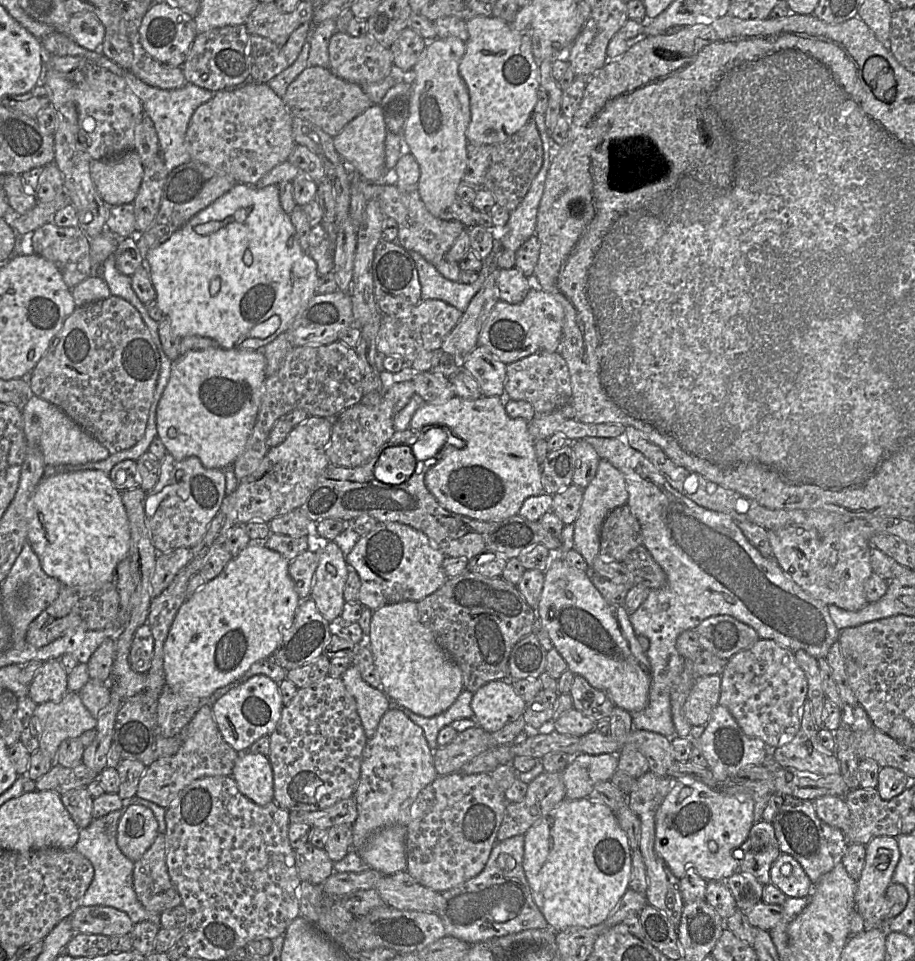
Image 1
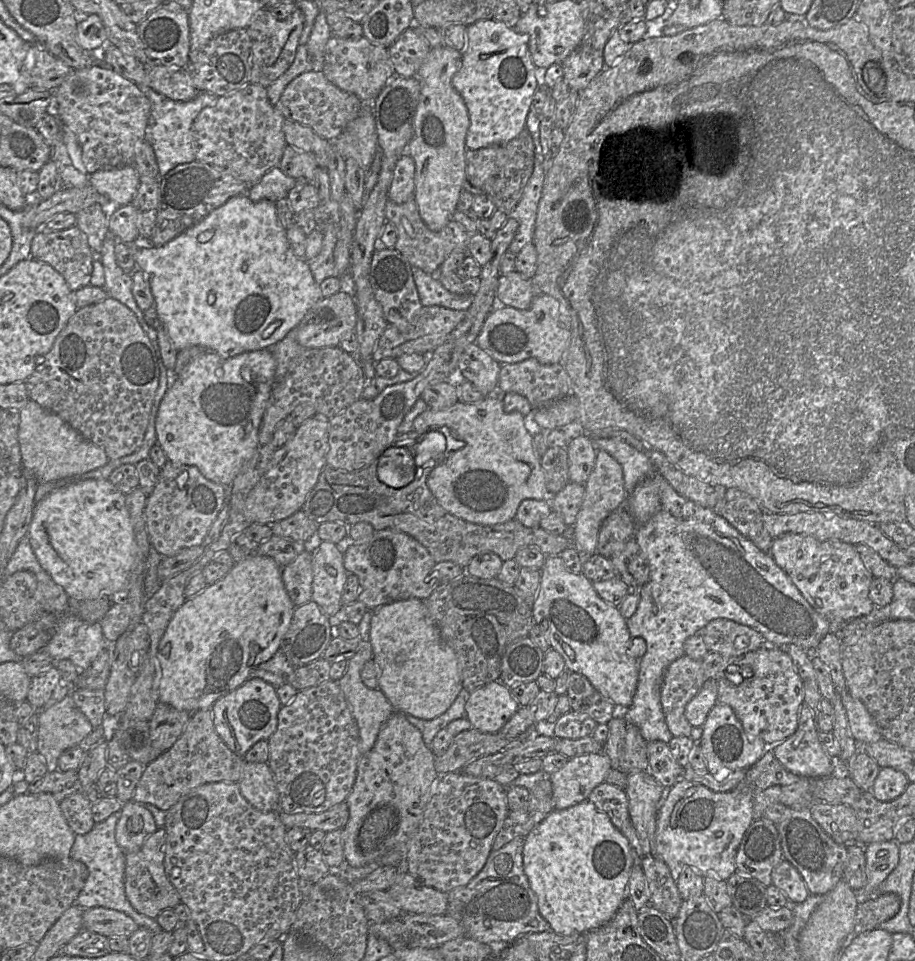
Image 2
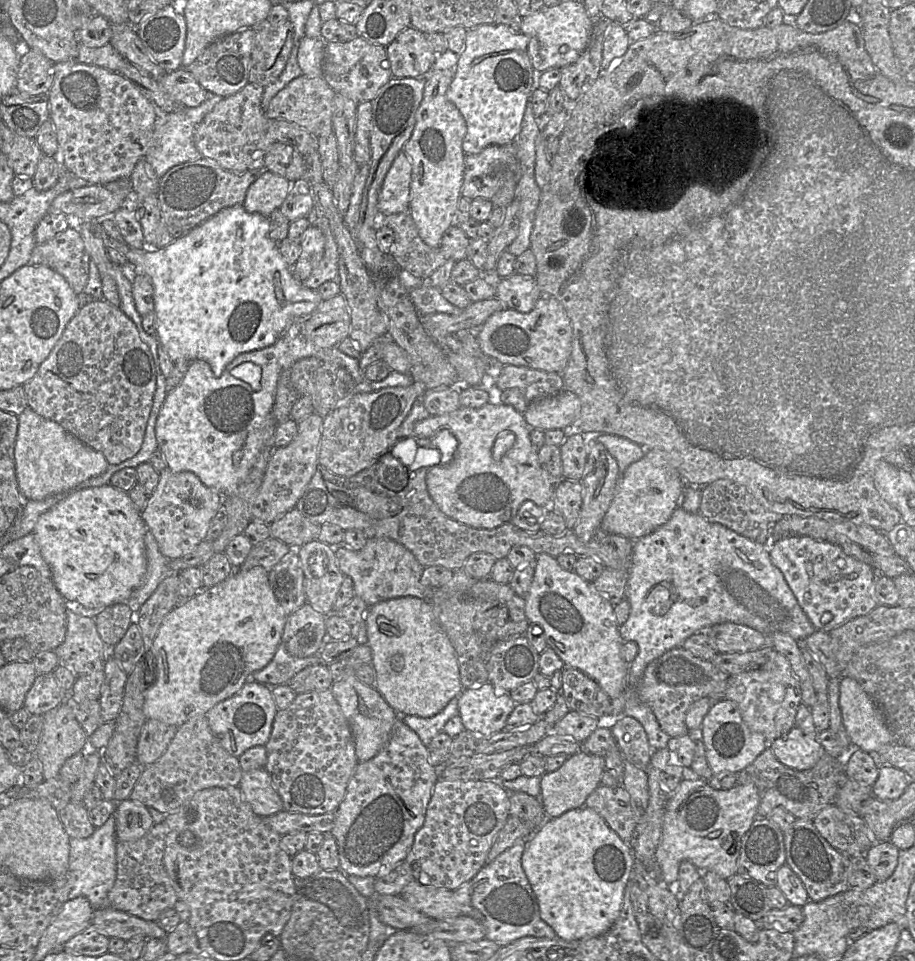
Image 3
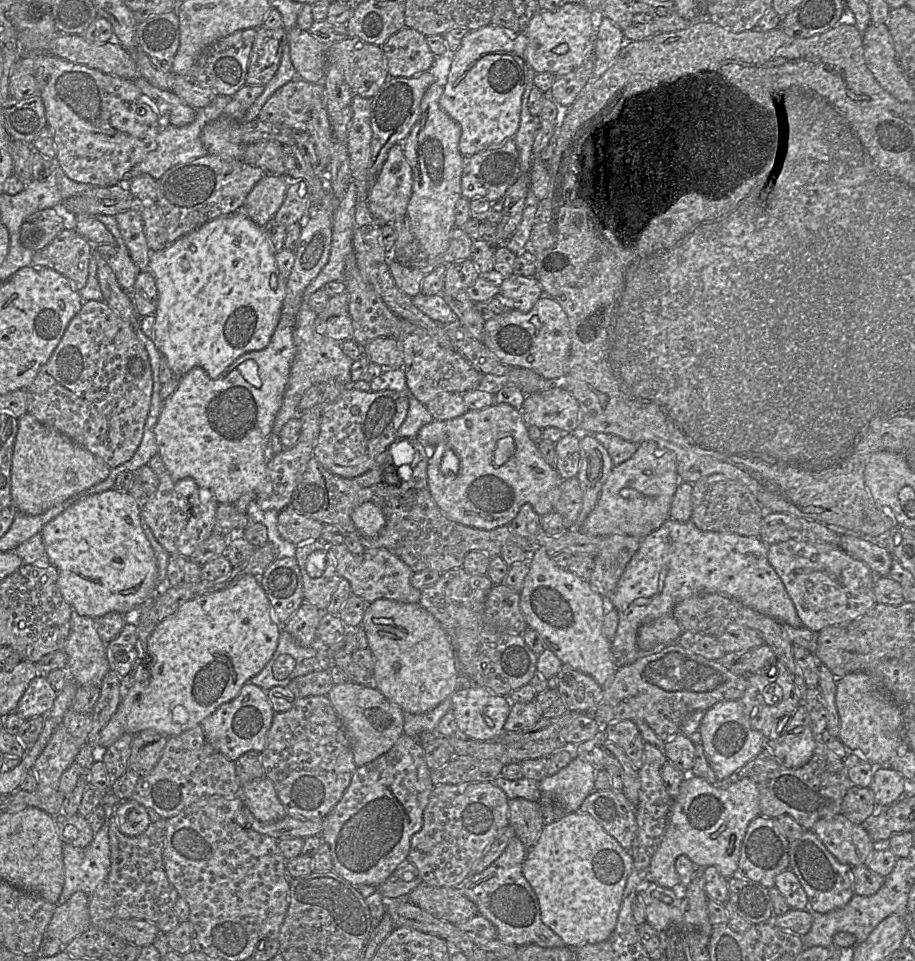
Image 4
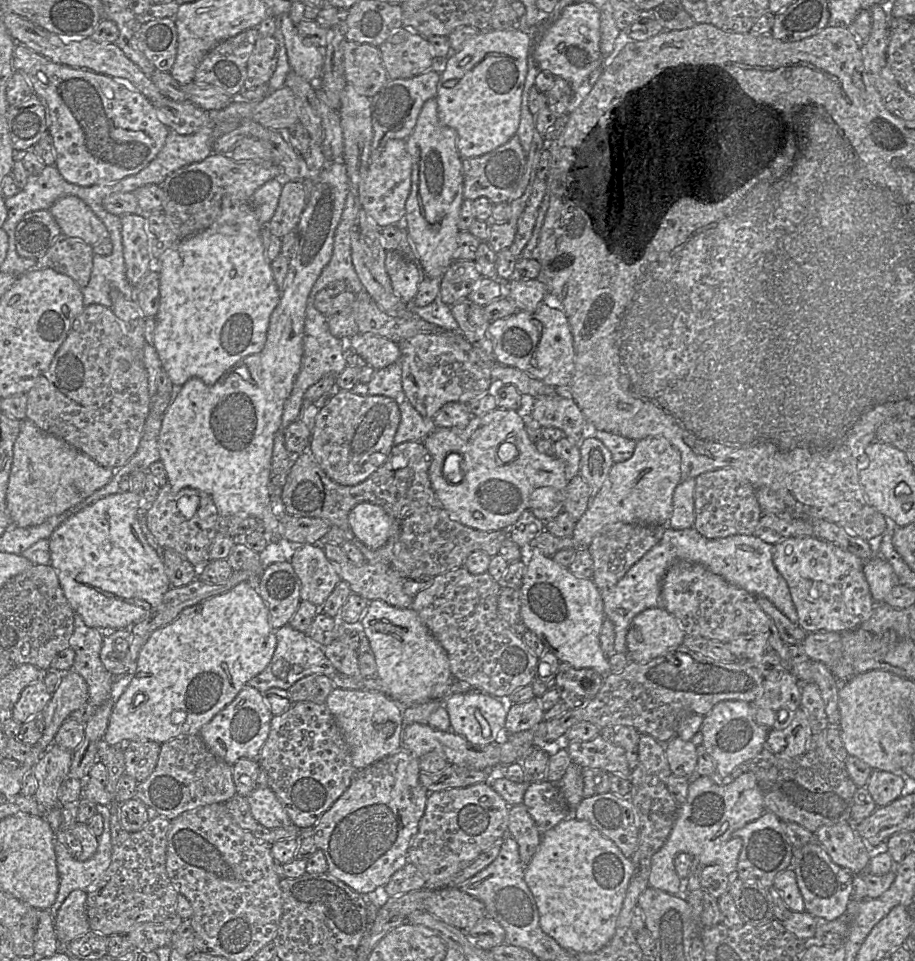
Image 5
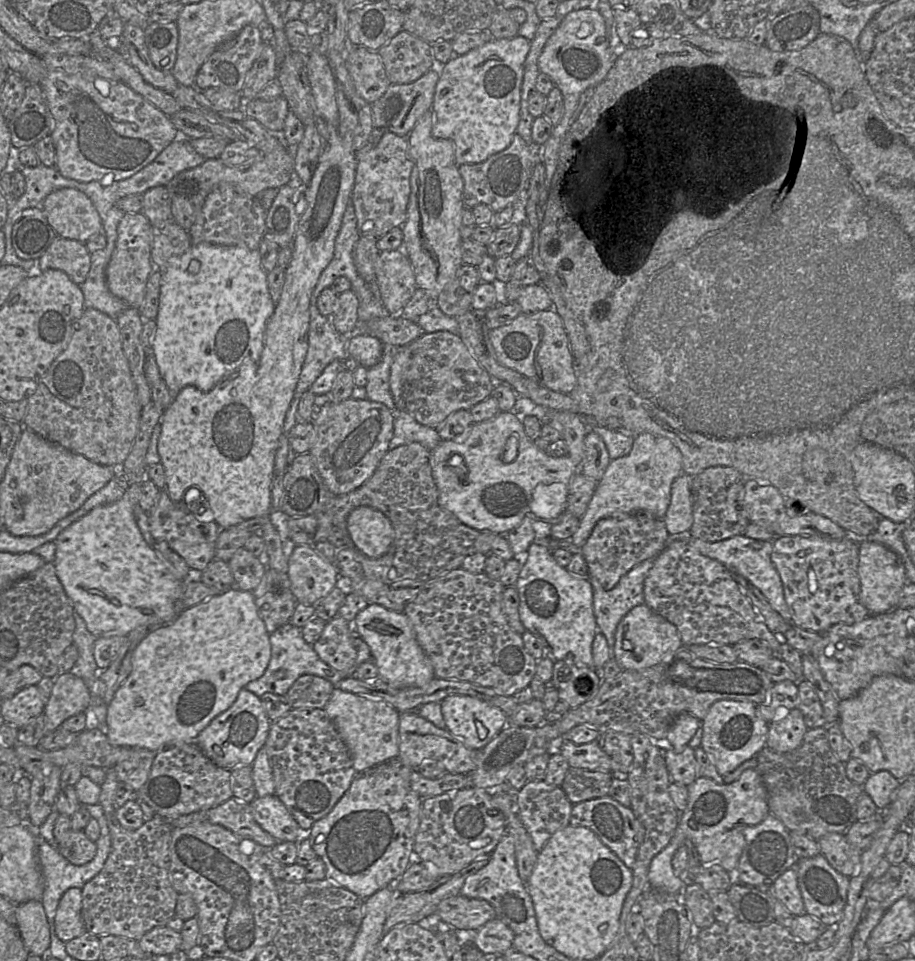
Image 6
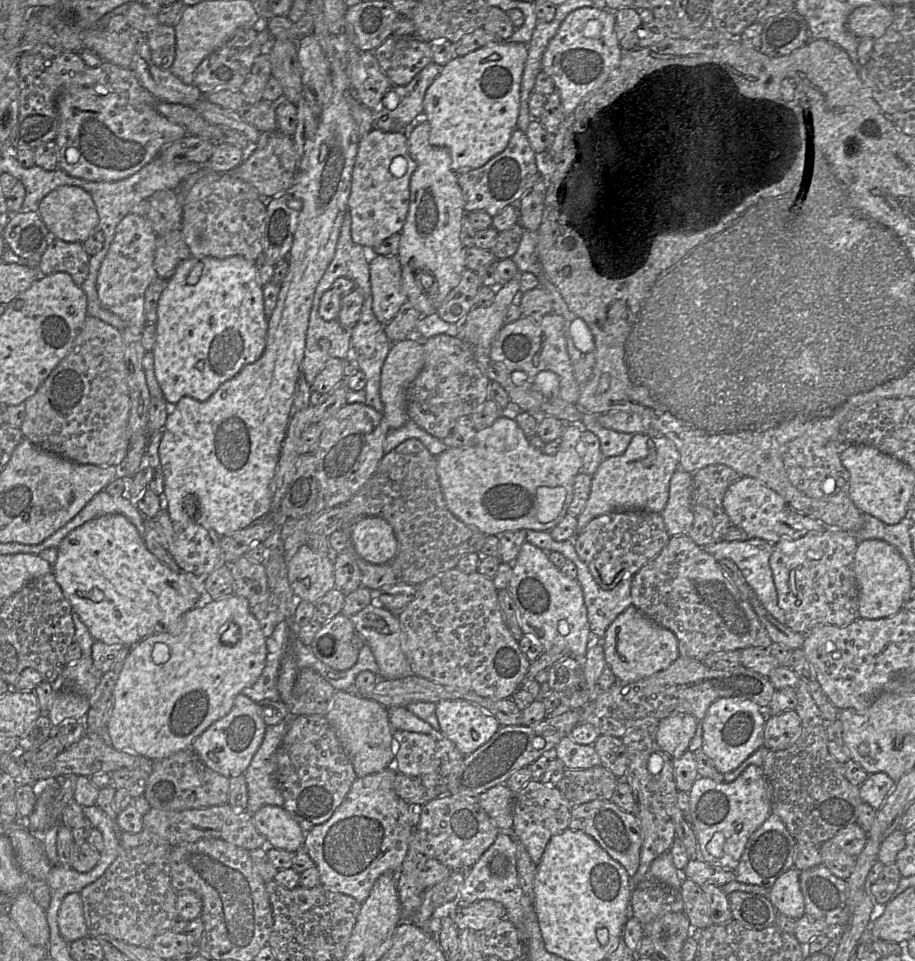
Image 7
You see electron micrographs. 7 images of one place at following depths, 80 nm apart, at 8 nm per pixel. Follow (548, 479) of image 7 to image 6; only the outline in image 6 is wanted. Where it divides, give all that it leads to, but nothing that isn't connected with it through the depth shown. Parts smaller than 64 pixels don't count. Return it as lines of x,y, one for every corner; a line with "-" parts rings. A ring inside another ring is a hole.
548,410
543,422
559,428
568,447
565,456
554,457
537,448
525,433
523,422
511,411
499,411
491,419
474,423
463,443
441,440
430,451
432,476
438,489
440,506
465,525
496,534
508,533
519,526
526,516
533,521
548,523
549,527
560,523
567,512
570,479
579,472
584,461
584,439
589,427
581,415
568,411
-
510,436
518,439
518,455
513,462
503,463
501,454
-
453,454
464,458
467,468
464,477
461,477
460,470
448,463

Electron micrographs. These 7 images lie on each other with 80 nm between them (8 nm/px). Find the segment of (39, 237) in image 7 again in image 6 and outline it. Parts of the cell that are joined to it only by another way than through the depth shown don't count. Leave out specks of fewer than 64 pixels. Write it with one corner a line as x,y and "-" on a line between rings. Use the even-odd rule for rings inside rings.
41,207
26,209
12,229
12,245
19,258
40,259
57,236

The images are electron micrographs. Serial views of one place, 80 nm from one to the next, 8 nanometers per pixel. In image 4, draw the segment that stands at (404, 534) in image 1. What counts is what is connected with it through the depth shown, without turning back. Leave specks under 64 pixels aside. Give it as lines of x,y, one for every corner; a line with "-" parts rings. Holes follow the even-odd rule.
342,543
329,545
329,550
335,558
338,574
350,582
352,594
359,596
367,603
372,603
377,599
419,603
421,590
411,584
411,577
414,572
398,556
387,549
365,549
363,554
356,555

